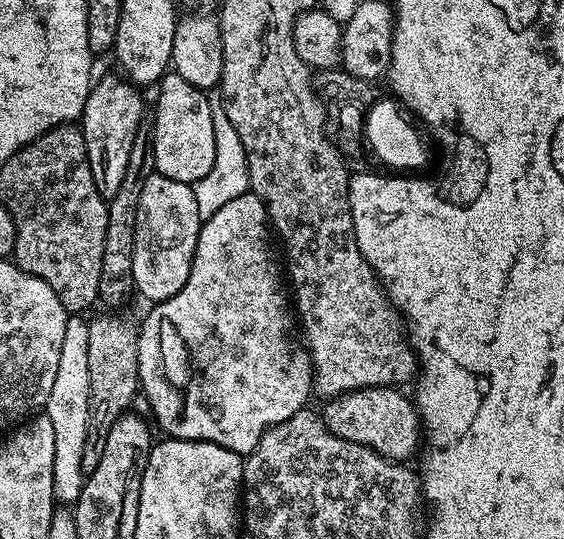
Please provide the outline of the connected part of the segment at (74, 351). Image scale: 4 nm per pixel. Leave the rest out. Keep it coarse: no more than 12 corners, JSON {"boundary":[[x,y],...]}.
{"boundary":[[70,317],[43,410],[55,430],[54,496],[87,475],[89,322]]}

